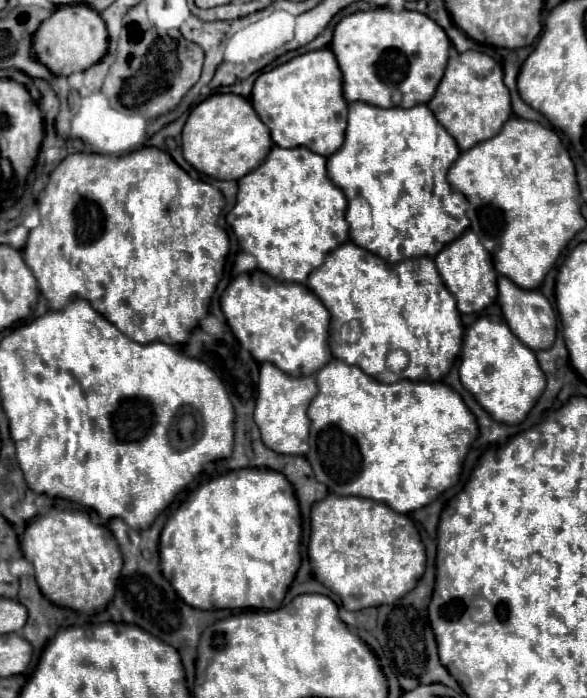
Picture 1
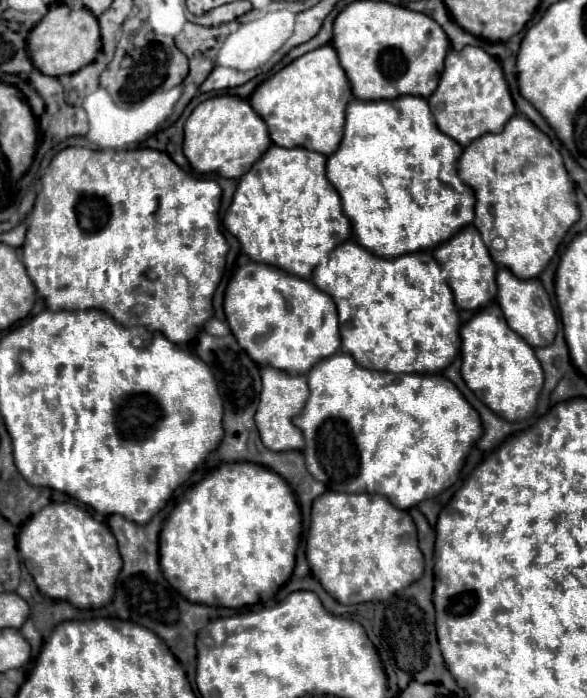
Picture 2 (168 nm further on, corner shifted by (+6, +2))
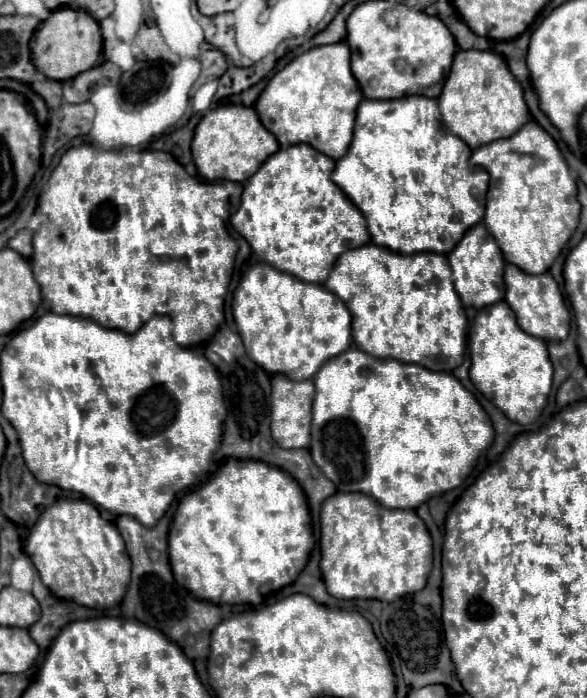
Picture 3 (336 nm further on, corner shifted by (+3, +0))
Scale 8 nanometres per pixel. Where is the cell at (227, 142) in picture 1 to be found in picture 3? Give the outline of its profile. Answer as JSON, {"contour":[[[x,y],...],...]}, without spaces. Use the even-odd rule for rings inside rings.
{"contour":[[[243,104],[217,106],[209,110],[195,128],[191,142],[191,154],[199,174],[207,180],[233,180],[245,182],[257,172],[257,168],[279,150],[279,142],[261,124],[255,108]]]}

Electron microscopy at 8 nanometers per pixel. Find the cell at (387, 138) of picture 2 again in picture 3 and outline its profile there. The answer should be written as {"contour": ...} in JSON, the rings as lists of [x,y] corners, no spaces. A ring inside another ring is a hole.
{"contour":[[[405,96],[401,100],[361,100],[355,116],[353,142],[347,154],[335,162],[331,180],[365,216],[373,244],[403,254],[449,254],[461,236],[471,226],[479,224],[485,214],[489,174],[481,168],[469,168],[469,156],[471,148],[457,136],[447,136],[443,130],[437,100],[425,96]]]}

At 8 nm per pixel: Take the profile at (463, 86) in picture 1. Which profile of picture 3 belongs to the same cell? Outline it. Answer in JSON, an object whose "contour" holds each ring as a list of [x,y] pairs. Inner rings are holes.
{"contour":[[[459,50],[437,102],[447,130],[459,136],[469,148],[507,138],[531,120],[521,86],[509,72],[505,60],[495,52]]]}

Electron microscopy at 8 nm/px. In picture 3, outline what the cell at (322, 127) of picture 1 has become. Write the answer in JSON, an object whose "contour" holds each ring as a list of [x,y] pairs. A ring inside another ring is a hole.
{"contour":[[[337,42],[317,46],[279,70],[257,98],[255,110],[281,148],[303,142],[337,160],[351,144],[355,108],[361,98],[361,88],[349,68],[349,46],[345,42]]]}

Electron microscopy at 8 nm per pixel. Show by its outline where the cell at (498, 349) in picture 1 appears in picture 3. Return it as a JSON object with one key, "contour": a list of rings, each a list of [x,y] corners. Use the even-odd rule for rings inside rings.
{"contour":[[[497,302],[479,310],[469,330],[469,354],[471,382],[509,420],[531,424],[541,414],[553,380],[553,366],[549,362],[547,346],[543,340],[525,334],[517,326],[515,314],[507,302]]]}

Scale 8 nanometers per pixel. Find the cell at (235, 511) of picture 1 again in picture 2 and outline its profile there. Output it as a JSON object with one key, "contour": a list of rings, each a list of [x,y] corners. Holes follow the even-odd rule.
{"contour":[[[228,462],[228,464],[220,464],[208,478],[204,478],[202,482],[198,482],[184,498],[184,502],[180,502],[172,514],[168,516],[162,532],[160,532],[160,566],[164,576],[168,578],[168,582],[190,602],[198,602],[198,604],[208,604],[208,606],[226,606],[226,608],[240,608],[240,606],[248,606],[248,604],[260,604],[270,600],[280,586],[292,576],[294,564],[296,564],[296,548],[300,542],[300,534],[302,534],[302,514],[298,508],[298,502],[292,494],[292,488],[288,486],[288,482],[284,482],[284,478],[280,478],[280,474],[272,472],[266,466],[254,464],[254,462]]]}

